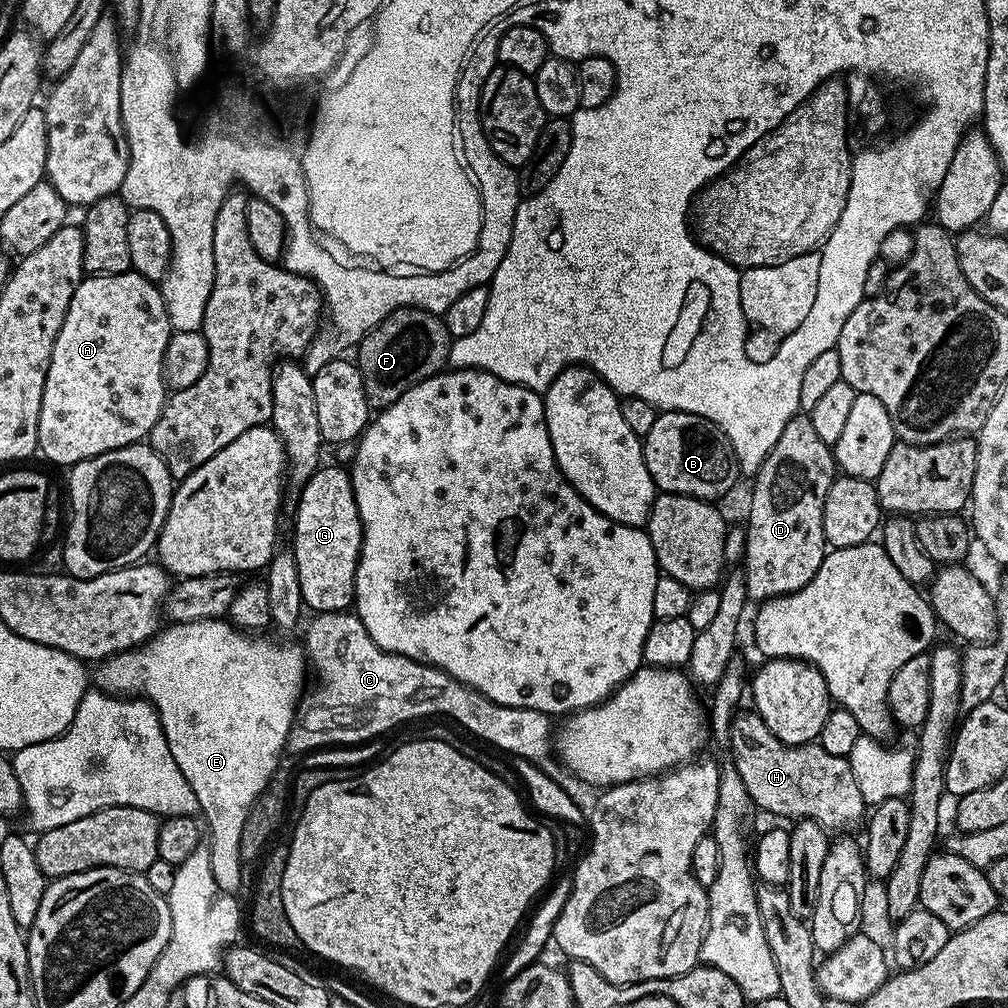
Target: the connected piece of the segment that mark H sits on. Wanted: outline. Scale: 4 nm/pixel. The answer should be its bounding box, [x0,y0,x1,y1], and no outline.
[731,716,865,834]

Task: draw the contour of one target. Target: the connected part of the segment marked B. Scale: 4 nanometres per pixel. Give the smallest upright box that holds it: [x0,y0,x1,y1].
[642,410,738,502]

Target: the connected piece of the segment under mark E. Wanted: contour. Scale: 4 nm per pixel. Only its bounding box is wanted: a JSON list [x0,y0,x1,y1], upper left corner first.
[100,619,306,894]

